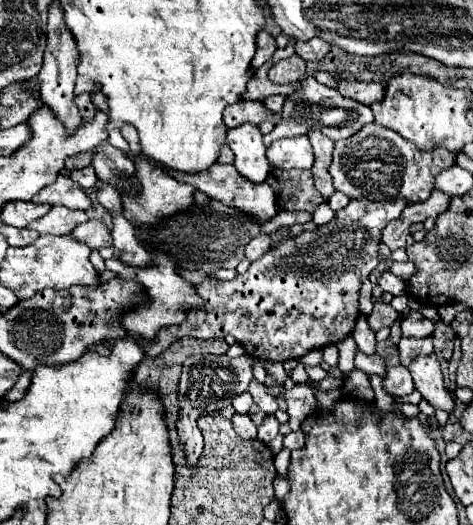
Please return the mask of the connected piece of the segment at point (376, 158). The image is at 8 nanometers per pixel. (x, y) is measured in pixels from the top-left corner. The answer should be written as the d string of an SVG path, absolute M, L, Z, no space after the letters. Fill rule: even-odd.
M371 124L363 126L357 134L347 140L335 142L333 164L329 168L333 176L335 190L343 192L349 198L367 198L367 200L385 200L385 198L405 198L407 204L425 202L435 188L435 176L455 164L455 158L447 150L421 152L413 142L403 140L403 136L393 130Z

